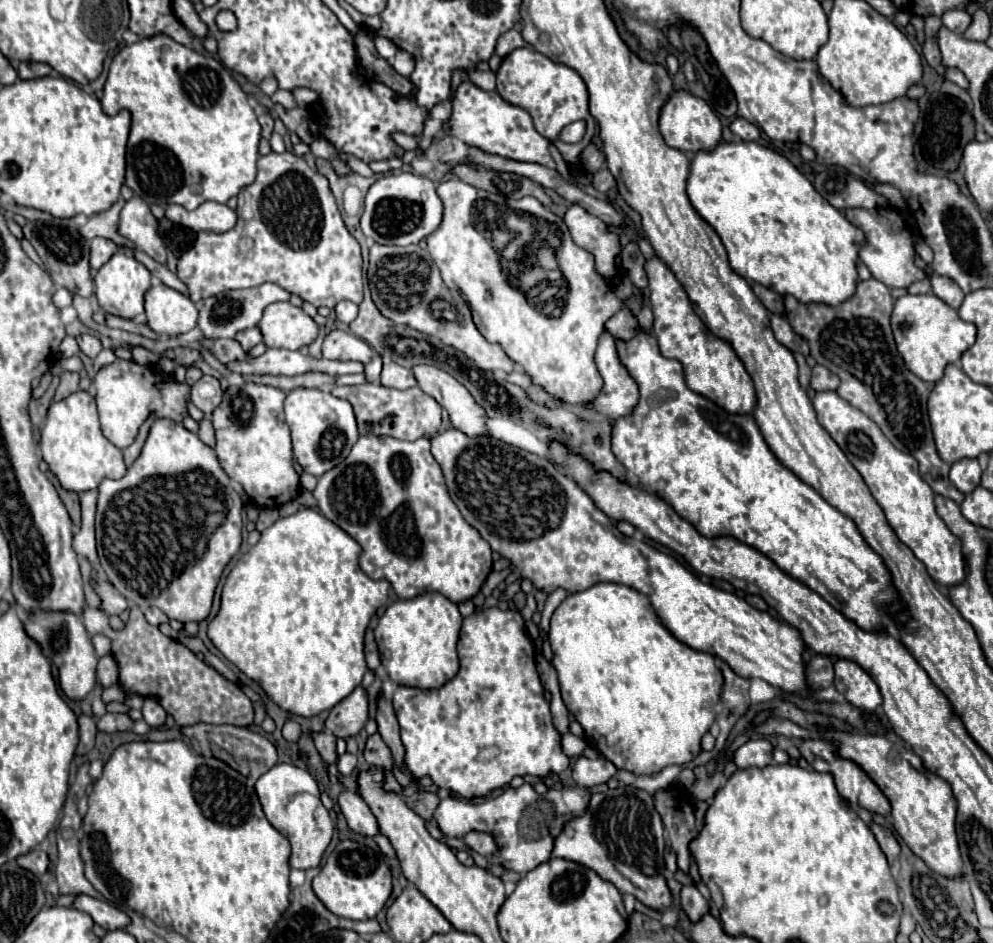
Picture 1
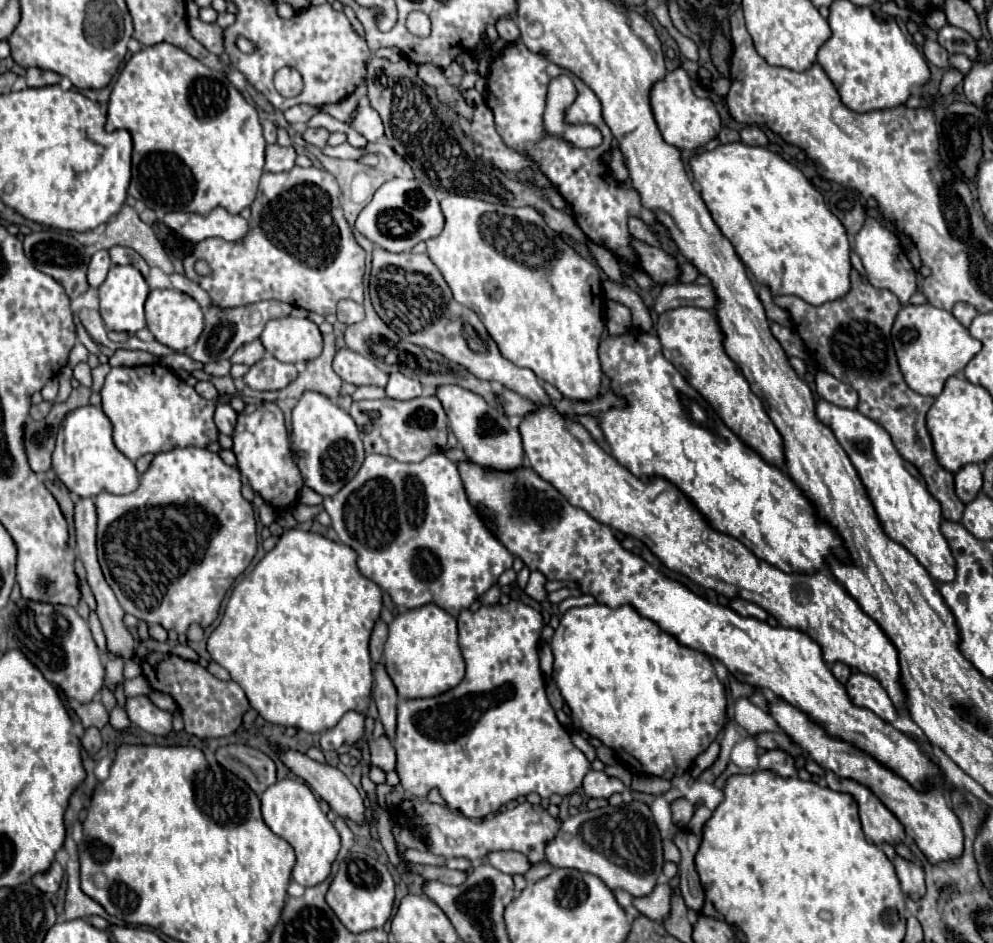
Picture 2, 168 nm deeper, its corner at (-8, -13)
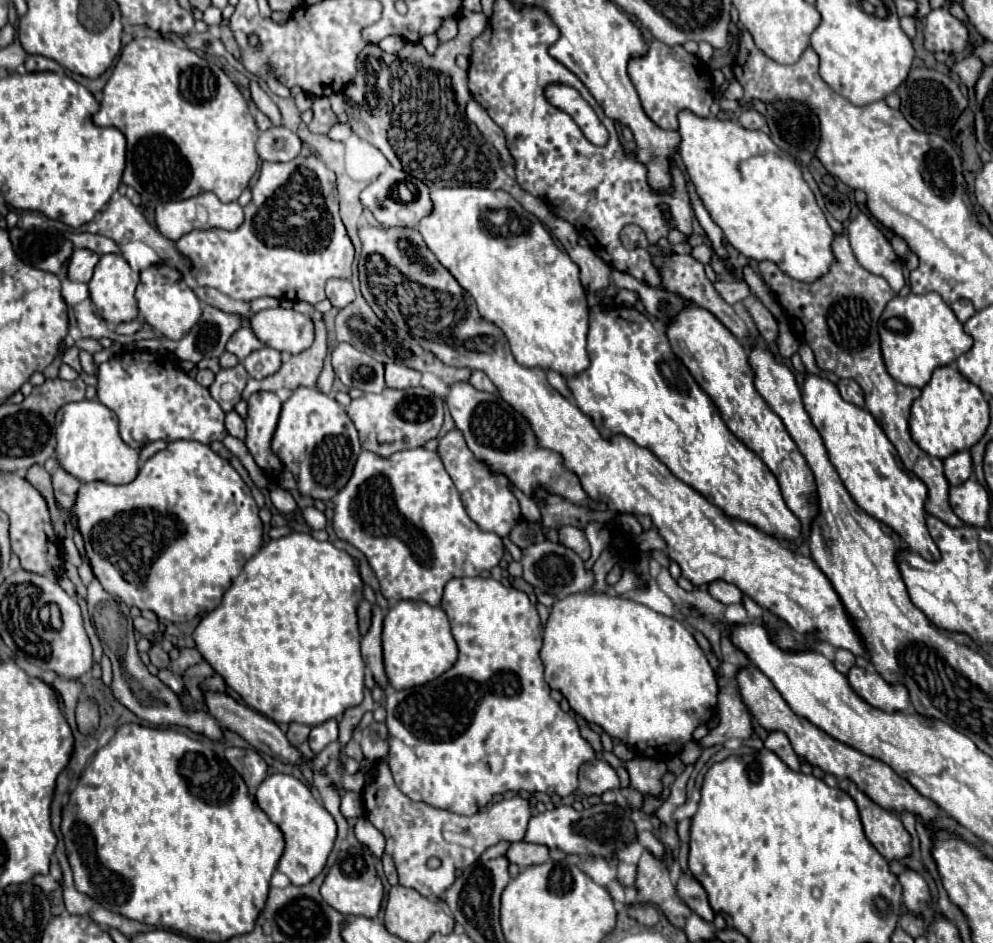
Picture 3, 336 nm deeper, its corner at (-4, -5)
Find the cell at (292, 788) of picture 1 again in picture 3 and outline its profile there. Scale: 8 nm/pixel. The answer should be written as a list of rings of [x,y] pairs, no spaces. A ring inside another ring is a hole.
[[[289,774],[267,776],[255,794],[257,806],[277,824],[285,836],[285,852],[279,860],[277,870],[283,872],[293,884],[309,884],[325,868],[327,856],[337,838],[337,826],[333,816],[313,798],[311,790],[297,778]]]

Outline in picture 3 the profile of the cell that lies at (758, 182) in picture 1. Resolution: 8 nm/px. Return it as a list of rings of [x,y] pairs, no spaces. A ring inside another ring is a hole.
[[[685,110],[679,112],[679,134],[679,156],[687,168],[687,174],[713,222],[723,230],[727,242],[735,250],[757,262],[771,260],[783,274],[799,282],[815,282],[831,270],[835,264],[835,254],[831,250],[835,232],[827,224],[813,190],[803,180],[799,166],[783,150],[779,150],[779,146],[765,132],[745,130],[733,120],[699,118]]]

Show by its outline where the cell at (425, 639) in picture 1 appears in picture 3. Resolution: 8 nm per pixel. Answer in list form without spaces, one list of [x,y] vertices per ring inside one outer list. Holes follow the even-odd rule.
[[[421,600],[397,602],[385,616],[385,624],[383,624],[383,660],[385,660],[385,672],[389,678],[389,684],[395,690],[423,686],[439,678],[441,674],[445,674],[445,670],[449,670],[457,662],[457,642],[451,634],[447,614],[439,606],[429,606],[427,602],[421,602]]]

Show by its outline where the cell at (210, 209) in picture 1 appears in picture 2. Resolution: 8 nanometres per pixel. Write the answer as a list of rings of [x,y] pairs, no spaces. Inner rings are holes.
[[[213,208],[209,214],[169,212],[163,222],[189,242],[201,242],[205,238],[235,242],[247,234],[247,220],[239,214],[229,214],[225,208]]]

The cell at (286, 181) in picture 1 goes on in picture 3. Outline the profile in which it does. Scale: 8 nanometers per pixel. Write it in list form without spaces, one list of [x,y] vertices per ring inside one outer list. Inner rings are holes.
[[[297,156],[291,162],[263,162],[259,180],[251,192],[253,198],[245,206],[245,222],[237,230],[195,230],[177,240],[177,250],[191,260],[191,274],[199,286],[215,288],[243,302],[273,296],[317,304],[325,300],[325,282],[329,278],[351,278],[355,248],[339,218],[335,174],[317,156]]]

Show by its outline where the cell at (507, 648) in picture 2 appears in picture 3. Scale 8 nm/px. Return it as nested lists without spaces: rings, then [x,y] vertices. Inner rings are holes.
[[[455,578],[445,586],[445,594],[441,600],[441,608],[449,616],[451,632],[455,636],[455,642],[459,646],[459,660],[451,670],[447,670],[443,676],[435,678],[429,684],[409,688],[409,690],[399,690],[399,692],[389,692],[385,700],[385,710],[387,710],[387,728],[389,728],[389,768],[391,774],[409,798],[427,802],[431,806],[451,810],[455,814],[475,814],[479,808],[487,806],[495,794],[505,794],[509,790],[527,790],[527,792],[545,792],[545,794],[559,794],[569,796],[577,790],[577,772],[579,766],[593,760],[595,752],[593,748],[581,738],[577,722],[559,708],[559,704],[549,696],[549,686],[543,680],[543,662],[541,662],[541,622],[535,606],[529,602],[529,596],[525,592],[519,592],[511,586],[503,586],[501,582],[493,578]]]

